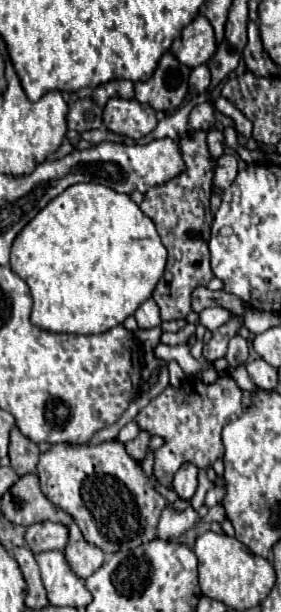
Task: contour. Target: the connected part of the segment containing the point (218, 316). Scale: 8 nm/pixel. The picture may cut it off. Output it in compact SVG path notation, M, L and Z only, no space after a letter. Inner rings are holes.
M214 306L214 308L204 308L198 316L200 316L198 318L200 324L214 332L216 328L220 328L222 324L226 324L232 318L232 312L226 310L226 308L222 308L222 306Z

